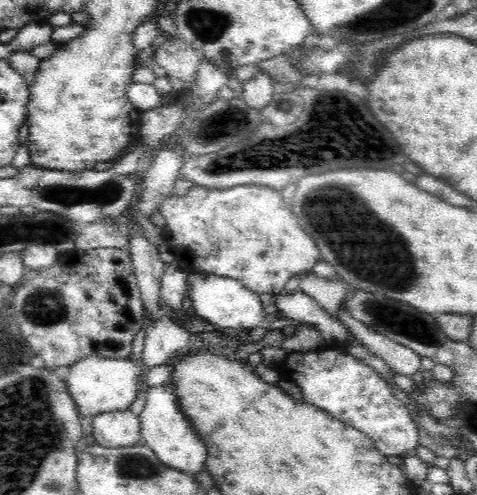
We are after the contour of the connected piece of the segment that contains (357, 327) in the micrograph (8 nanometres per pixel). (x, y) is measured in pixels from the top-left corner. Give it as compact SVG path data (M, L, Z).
M341 304L337 317L344 323L344 326L350 329L356 343L366 346L375 356L383 358L393 371L412 377L416 371L422 369L421 356L415 350L390 339L388 335L367 327L350 315Z

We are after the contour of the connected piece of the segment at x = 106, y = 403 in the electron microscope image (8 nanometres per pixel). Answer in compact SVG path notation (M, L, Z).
M86 355L83 359L77 360L69 366L69 373L65 383L74 399L77 411L81 418L93 424L96 415L110 411L125 411L132 406L136 399L138 387L146 382L144 376L150 367L126 359L106 358L100 355Z

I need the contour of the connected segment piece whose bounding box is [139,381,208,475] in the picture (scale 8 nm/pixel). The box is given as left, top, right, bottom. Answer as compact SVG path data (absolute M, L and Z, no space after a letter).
M171 381L148 389L146 403L139 415L139 421L142 444L154 451L154 455L160 459L162 465L190 475L196 475L204 469L206 456L208 456L207 449L180 410L179 400L177 400Z

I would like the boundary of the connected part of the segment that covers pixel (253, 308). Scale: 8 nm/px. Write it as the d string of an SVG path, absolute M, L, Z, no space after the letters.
M190 272L187 278L188 296L194 313L220 328L246 328L266 324L264 306L258 293L248 290L240 281L207 272Z

